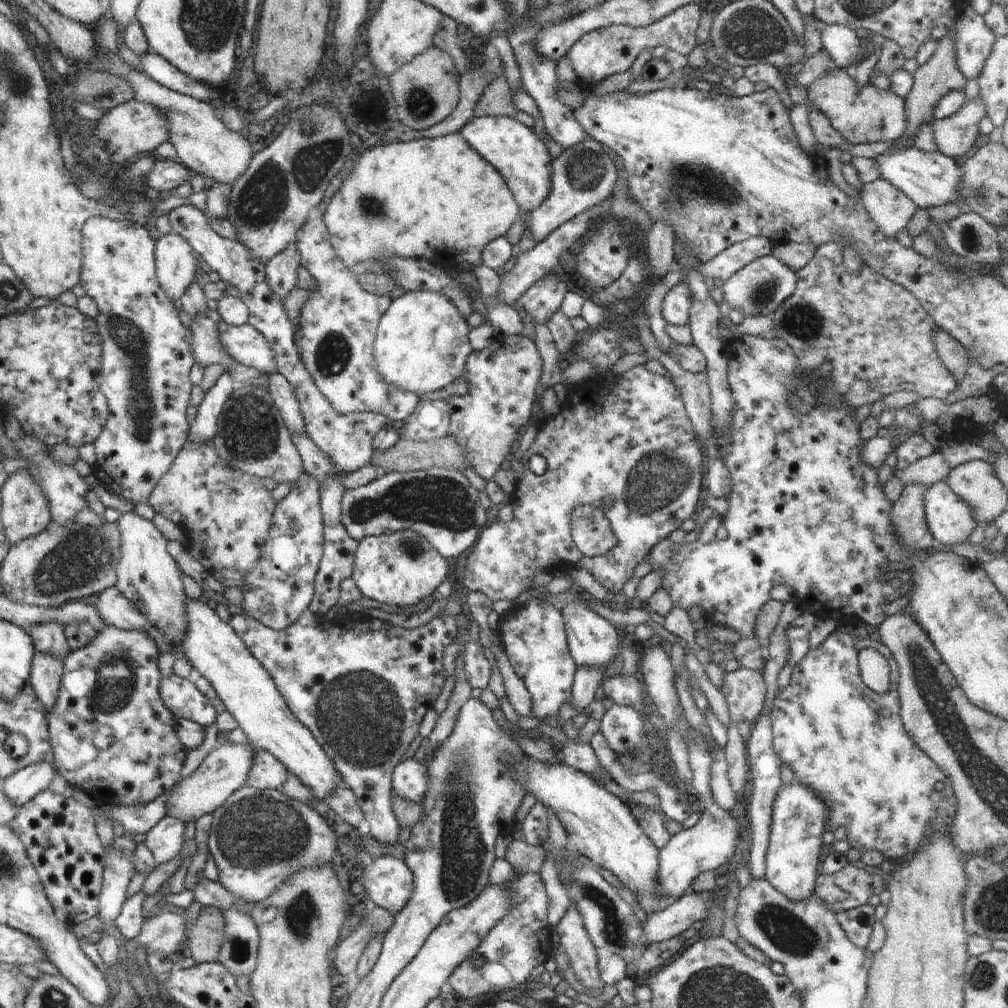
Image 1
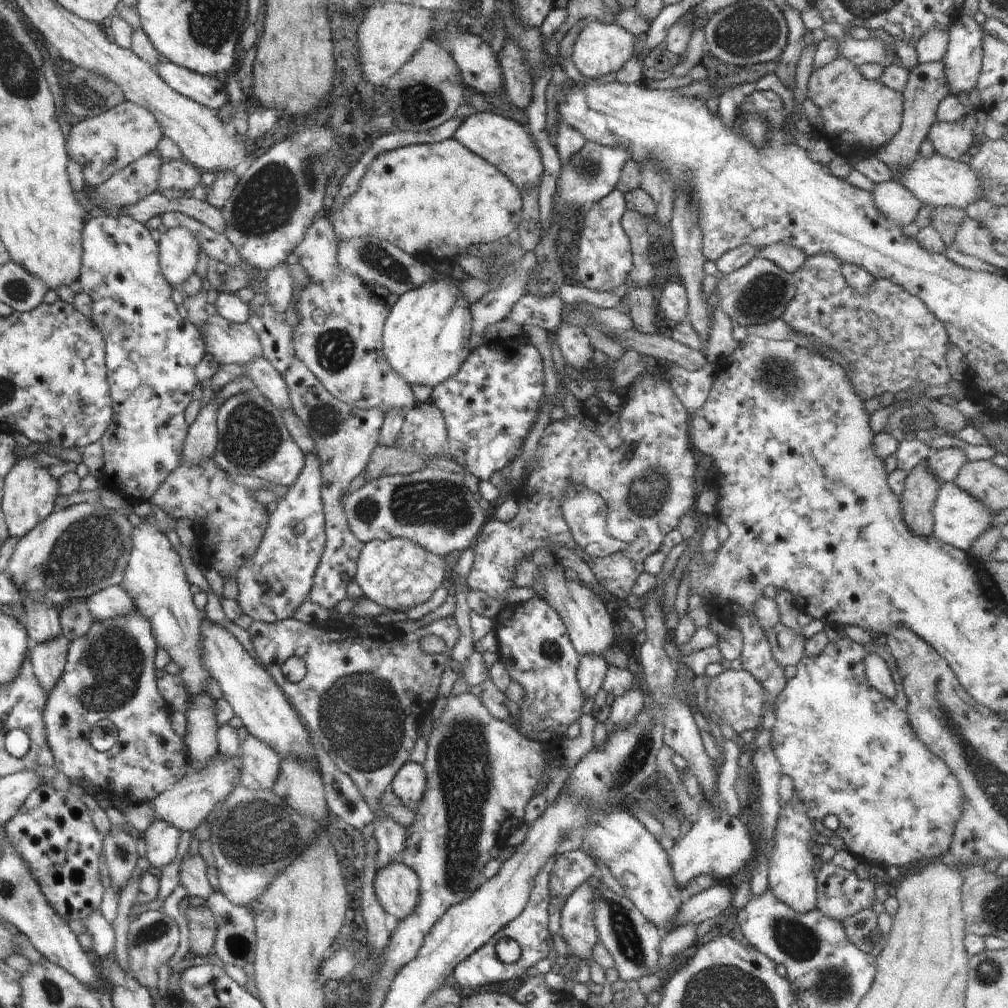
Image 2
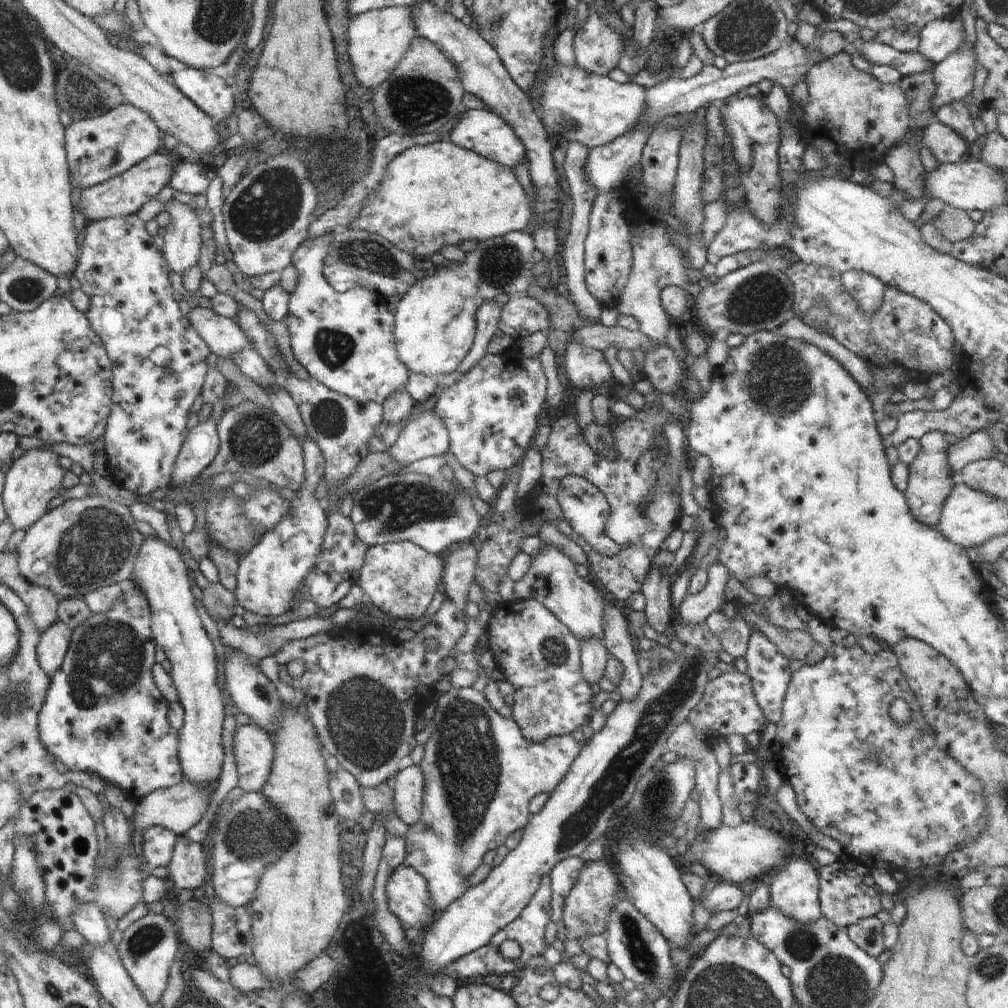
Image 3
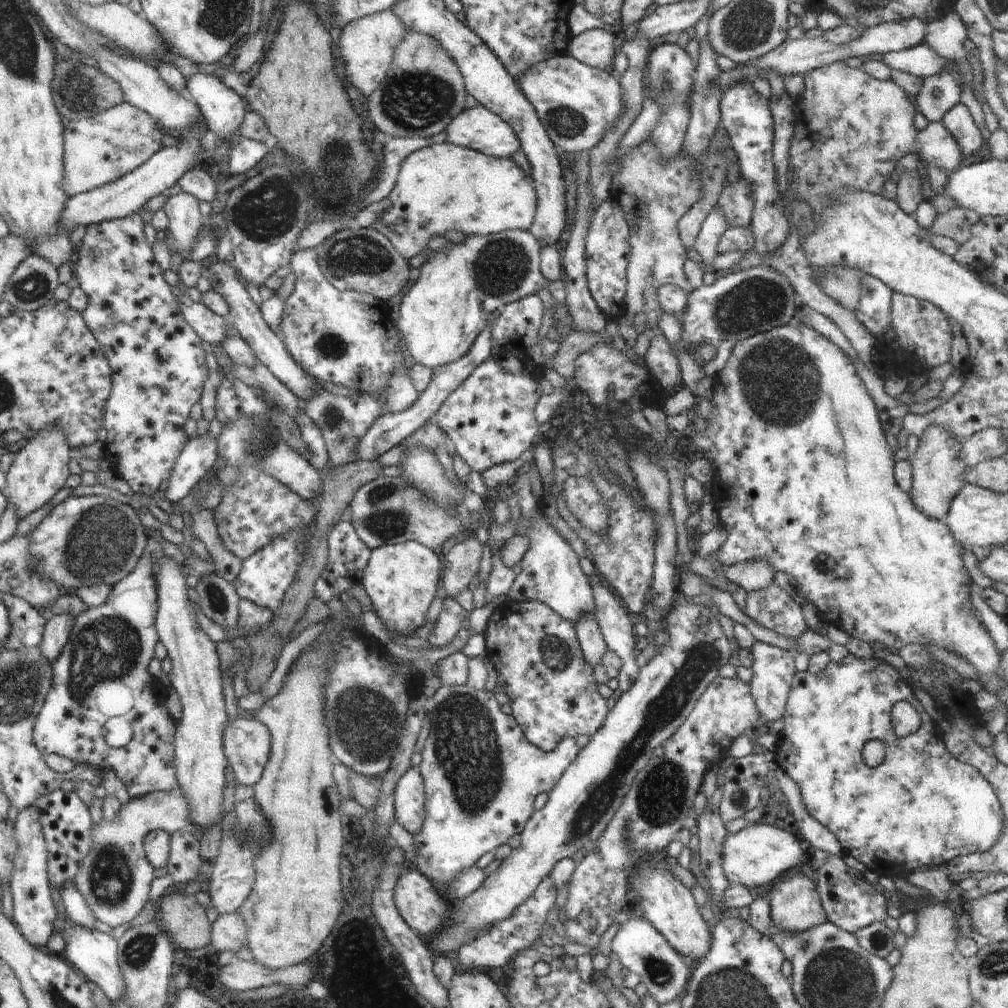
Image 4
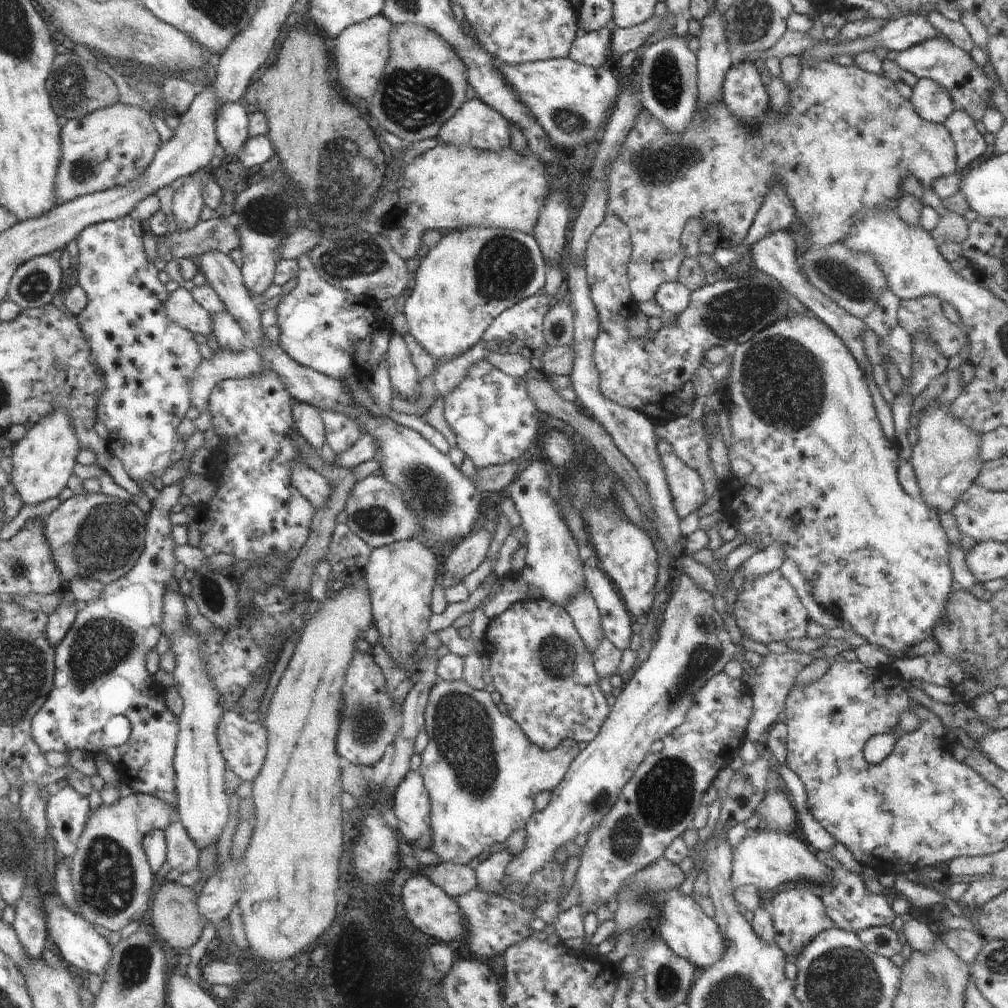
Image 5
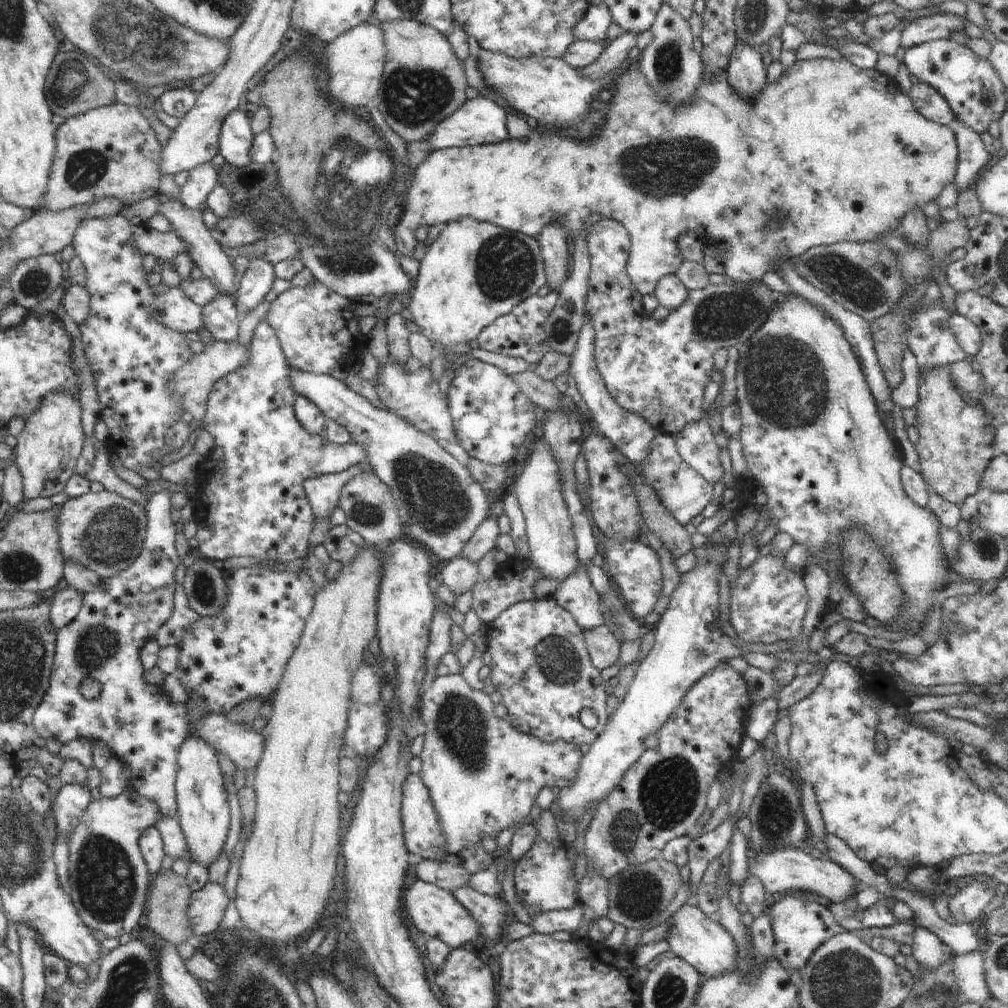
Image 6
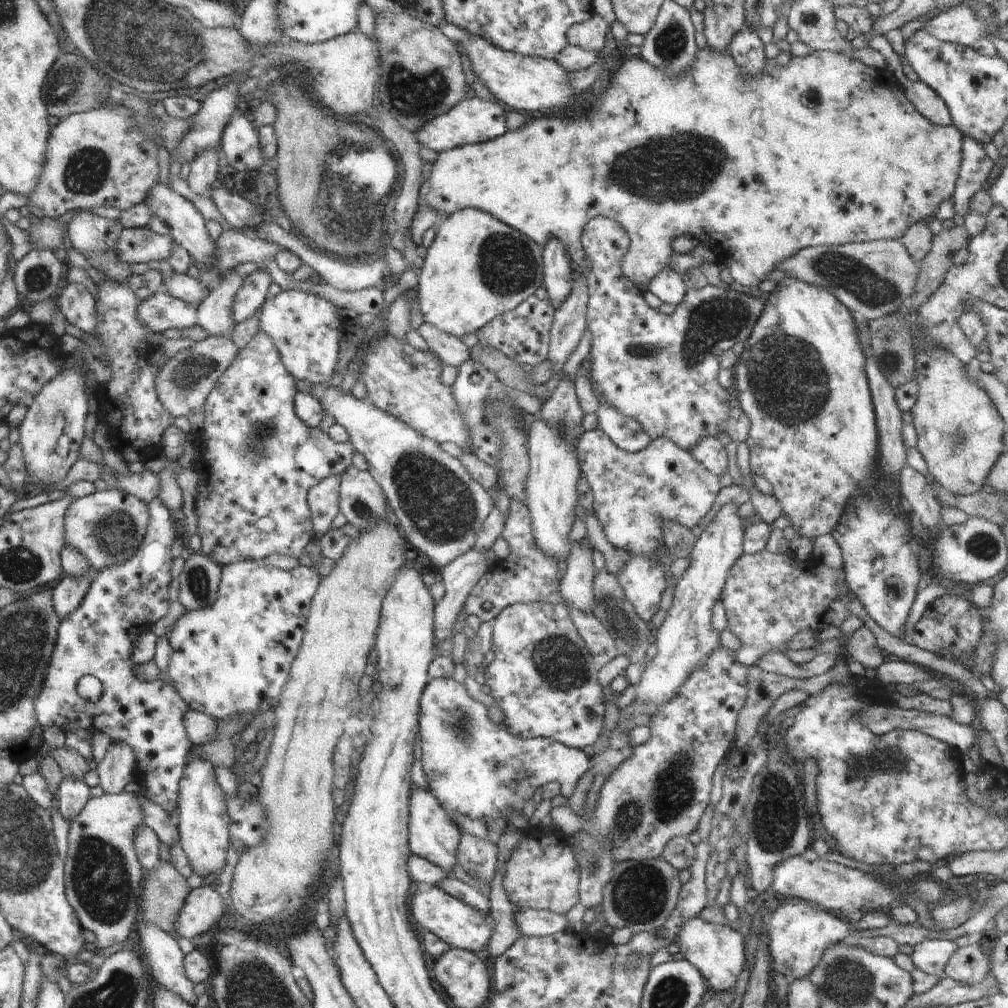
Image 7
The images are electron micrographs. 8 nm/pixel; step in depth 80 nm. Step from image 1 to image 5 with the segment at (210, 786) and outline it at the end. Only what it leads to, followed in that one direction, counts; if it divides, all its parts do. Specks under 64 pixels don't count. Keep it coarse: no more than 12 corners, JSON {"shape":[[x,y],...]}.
{"shape":[[176,807],[90,811],[70,866],[79,914],[120,932],[151,904],[142,846]]}

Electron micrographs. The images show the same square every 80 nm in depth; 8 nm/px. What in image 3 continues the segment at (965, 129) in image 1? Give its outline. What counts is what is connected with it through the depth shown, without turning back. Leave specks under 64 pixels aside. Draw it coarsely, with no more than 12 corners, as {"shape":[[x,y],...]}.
{"shape":[[934,119],[921,144],[939,163],[959,163],[965,140]]}

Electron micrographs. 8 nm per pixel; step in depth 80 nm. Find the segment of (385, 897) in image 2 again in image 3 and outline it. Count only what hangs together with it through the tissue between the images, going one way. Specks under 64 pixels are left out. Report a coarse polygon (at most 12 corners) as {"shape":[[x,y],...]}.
{"shape":[[402,865],[385,884],[405,930],[435,919],[429,886]]}

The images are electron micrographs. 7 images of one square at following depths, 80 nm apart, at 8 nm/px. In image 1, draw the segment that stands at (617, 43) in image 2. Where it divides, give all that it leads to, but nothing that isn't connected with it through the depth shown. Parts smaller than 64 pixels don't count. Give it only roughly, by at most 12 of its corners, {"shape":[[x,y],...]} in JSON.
{"shape":[[688,3],[645,27],[610,25],[567,52],[578,79],[630,69],[646,48],[688,56],[704,5]]}

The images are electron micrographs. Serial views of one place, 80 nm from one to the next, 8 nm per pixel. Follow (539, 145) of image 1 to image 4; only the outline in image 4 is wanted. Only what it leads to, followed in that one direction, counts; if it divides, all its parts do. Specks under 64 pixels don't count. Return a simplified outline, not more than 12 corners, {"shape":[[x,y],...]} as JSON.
{"shape":[[480,104],[445,128],[447,143],[493,157],[521,148],[514,129]]}

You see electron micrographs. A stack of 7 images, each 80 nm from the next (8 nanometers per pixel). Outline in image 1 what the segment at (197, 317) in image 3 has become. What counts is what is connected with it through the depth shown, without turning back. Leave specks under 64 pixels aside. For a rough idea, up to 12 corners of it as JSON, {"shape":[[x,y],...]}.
{"shape":[[215,323],[235,362],[277,372],[264,335],[248,323]]}

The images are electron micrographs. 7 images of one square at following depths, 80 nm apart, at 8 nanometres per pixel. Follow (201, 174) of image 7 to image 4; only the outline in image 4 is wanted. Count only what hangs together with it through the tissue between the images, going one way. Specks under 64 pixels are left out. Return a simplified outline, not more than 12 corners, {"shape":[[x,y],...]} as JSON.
{"shape":[[193,194],[170,195],[162,208],[184,261],[203,225]]}

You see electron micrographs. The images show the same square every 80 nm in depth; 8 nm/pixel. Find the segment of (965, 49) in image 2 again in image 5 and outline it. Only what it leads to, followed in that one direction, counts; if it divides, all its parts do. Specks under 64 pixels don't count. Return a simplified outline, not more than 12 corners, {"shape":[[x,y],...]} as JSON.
{"shape":[[928,79],[909,101],[920,118],[942,123],[955,111],[943,86]]}

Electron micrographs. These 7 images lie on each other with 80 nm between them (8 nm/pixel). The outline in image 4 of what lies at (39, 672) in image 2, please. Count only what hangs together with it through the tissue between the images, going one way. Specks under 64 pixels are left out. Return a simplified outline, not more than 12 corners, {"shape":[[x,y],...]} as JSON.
{"shape":[[54,615],[45,622],[42,654],[58,658],[74,626],[72,615]]}

